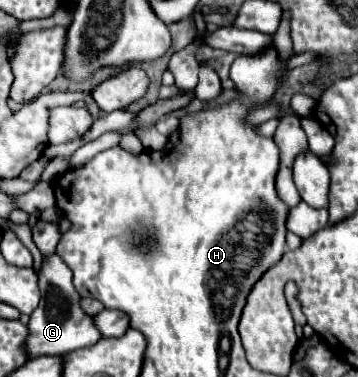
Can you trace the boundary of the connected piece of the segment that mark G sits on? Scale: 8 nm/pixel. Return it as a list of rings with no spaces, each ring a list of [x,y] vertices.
[[[51,255],[49,259],[43,261],[41,273],[39,273],[39,289],[41,289],[41,303],[31,313],[31,319],[27,325],[29,335],[23,343],[25,355],[29,357],[63,355],[63,353],[71,353],[71,351],[95,345],[101,339],[101,333],[95,329],[93,319],[85,315],[79,307],[81,297],[77,295],[71,283],[71,271],[57,255]]]

